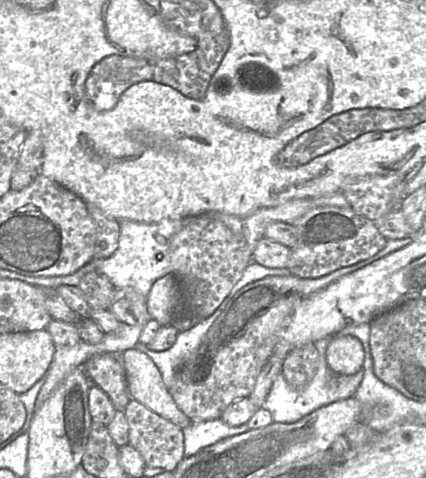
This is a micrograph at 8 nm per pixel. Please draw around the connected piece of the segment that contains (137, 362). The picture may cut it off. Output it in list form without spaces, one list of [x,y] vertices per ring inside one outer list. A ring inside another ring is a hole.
[[[134,348],[121,355],[130,397],[181,429],[190,425],[191,420],[174,402],[154,362]]]

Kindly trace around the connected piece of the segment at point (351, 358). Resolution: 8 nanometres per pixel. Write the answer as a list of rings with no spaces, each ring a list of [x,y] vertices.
[[[336,335],[326,349],[326,362],[335,374],[353,375],[363,368],[364,348],[361,341],[351,335]]]

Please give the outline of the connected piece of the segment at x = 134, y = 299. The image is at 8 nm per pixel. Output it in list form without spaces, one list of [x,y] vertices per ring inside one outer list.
[[[131,287],[117,289],[108,309],[119,321],[128,325],[144,325],[151,320],[146,297]]]

